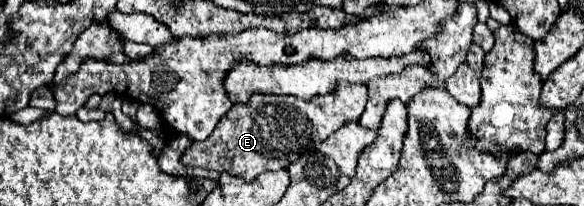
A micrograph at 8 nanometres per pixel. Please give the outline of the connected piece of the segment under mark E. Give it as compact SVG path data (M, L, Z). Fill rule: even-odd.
M338 83L330 95L314 99L252 95L246 103L234 103L206 141L194 141L182 155L184 165L204 165L254 181L264 171L280 171L302 155L302 151L322 143L348 121L358 121L366 107L366 85Z

